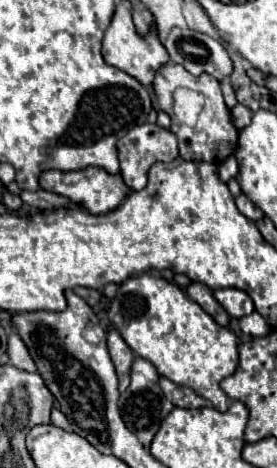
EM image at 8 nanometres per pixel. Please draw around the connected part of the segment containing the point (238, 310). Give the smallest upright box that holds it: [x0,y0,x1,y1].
[213,288,253,318]

